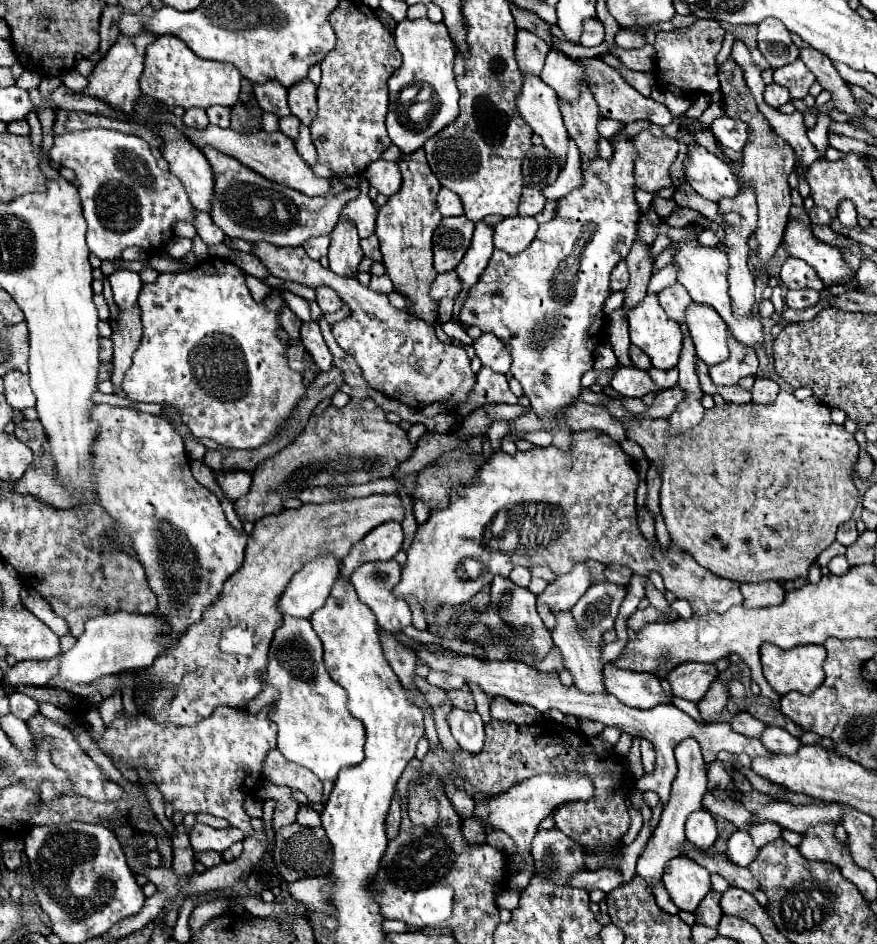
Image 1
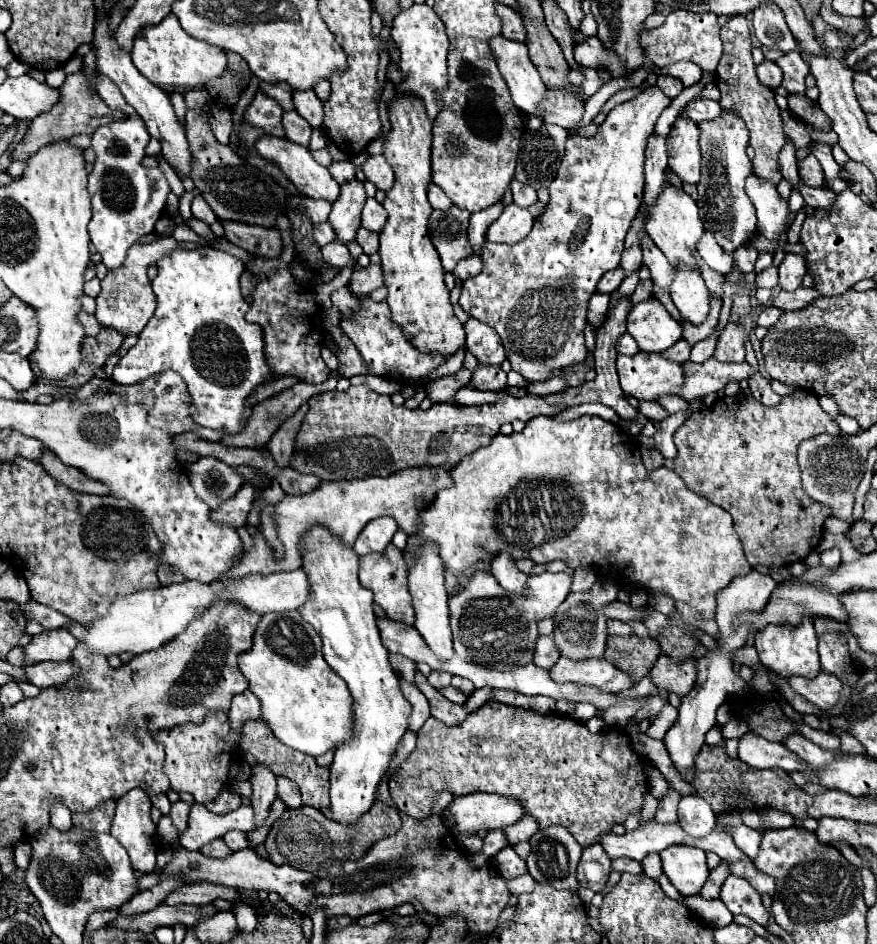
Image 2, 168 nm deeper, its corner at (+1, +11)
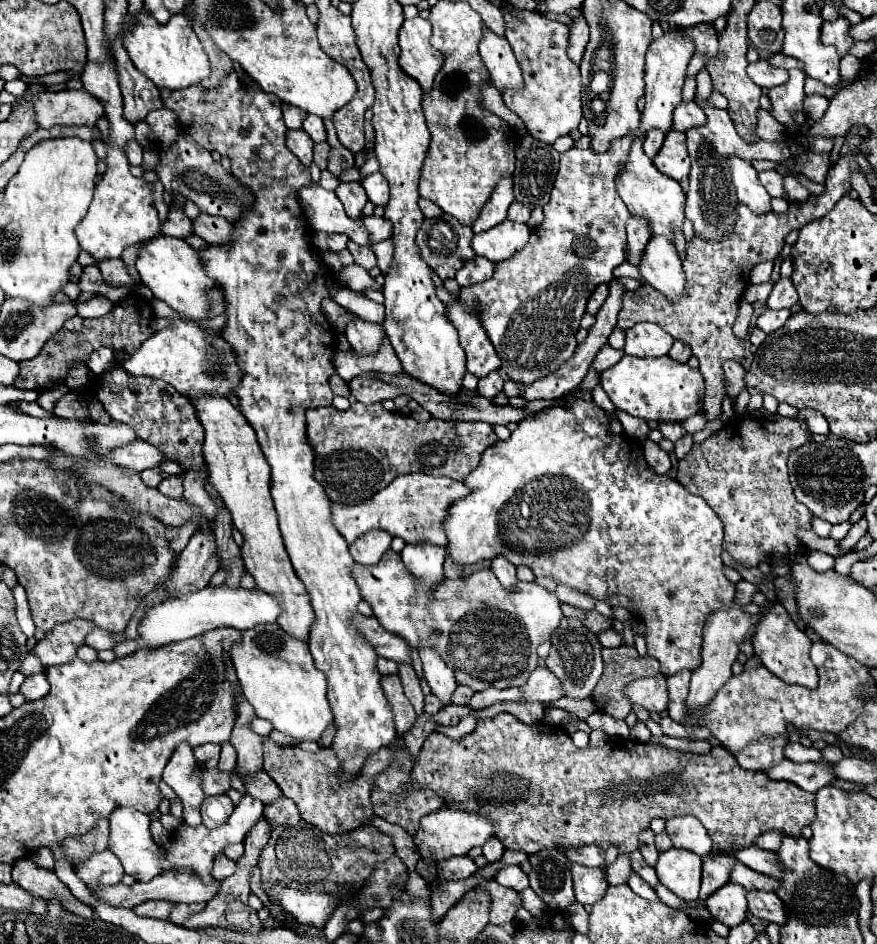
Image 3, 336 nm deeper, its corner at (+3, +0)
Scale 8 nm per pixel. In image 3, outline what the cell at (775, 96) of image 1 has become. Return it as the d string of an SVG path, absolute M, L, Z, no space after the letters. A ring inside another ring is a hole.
M765 58L757 60L755 64L749 64L747 74L761 88L773 88L773 86L779 86L779 84L787 82L787 70L771 66Z

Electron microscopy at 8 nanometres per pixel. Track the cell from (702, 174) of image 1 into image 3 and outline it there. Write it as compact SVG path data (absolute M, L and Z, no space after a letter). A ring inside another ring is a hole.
M667 132L665 142L657 156L653 158L653 164L659 172L673 180L681 180L689 176L689 156L687 156L687 144L683 132Z

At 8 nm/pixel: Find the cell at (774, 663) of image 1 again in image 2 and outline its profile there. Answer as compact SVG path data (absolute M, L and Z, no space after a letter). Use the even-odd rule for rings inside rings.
M805 619L799 627L769 625L767 629L759 631L755 635L755 649L759 653L761 663L781 677L813 679L821 671L819 653L817 653L817 633L815 633L813 623L809 619Z

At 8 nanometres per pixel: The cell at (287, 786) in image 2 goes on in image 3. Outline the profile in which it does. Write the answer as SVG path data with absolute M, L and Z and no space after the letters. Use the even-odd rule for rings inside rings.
M257 772L255 776L251 776L247 782L245 782L245 790L249 796L253 798L259 798L263 800L265 804L267 802L273 802L277 798L283 796L283 792L277 788L277 784L273 784L273 780L267 776L267 772Z

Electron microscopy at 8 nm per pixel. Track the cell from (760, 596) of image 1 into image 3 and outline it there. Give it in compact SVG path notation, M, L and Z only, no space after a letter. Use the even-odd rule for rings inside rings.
M741 580L735 586L735 590L737 590L735 592L735 604L729 610L715 612L715 616L709 618L709 622L705 624L705 632L703 632L703 664L697 670L693 670L691 686L689 686L689 698L687 698L687 706L691 708L695 720L697 720L699 710L705 708L709 704L709 700L717 694L717 690L729 680L731 664L735 662L735 658L739 654L737 644L751 636L751 616L745 614L741 610L741 606L751 602L751 596L757 592L757 588L751 582Z

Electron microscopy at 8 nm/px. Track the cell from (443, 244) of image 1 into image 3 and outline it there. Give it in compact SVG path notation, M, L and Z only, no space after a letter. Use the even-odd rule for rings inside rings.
M443 214L439 220L425 220L417 232L415 244L419 246L421 258L429 264L439 278L455 278L455 272L475 258L471 250L473 230L461 226L451 216Z

